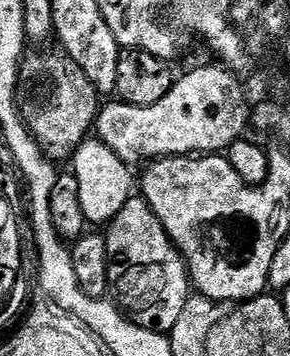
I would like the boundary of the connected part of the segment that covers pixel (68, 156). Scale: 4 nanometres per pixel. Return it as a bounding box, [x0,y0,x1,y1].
[19,51,101,161]

